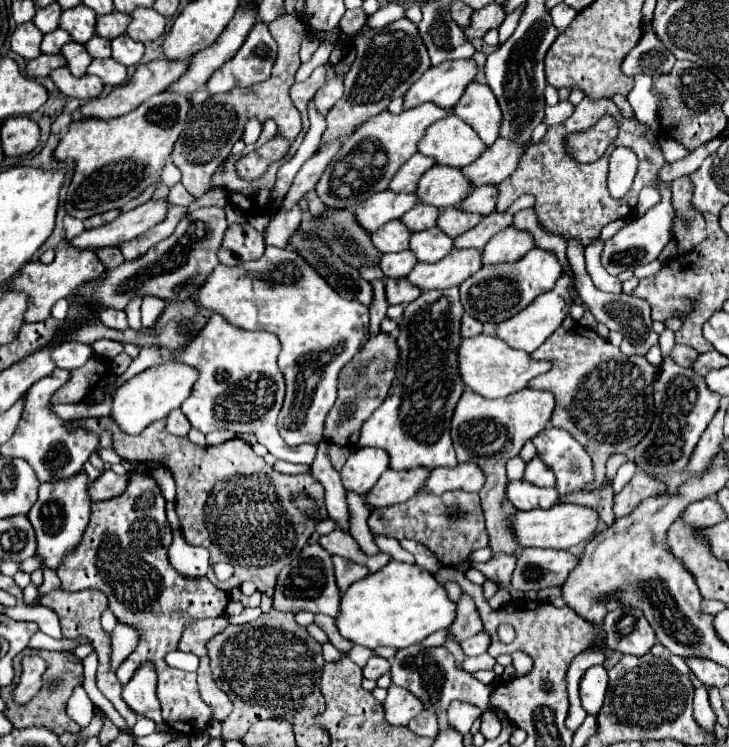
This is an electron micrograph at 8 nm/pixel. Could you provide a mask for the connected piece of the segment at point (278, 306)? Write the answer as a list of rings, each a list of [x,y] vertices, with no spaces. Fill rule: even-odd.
[[[267,246],[265,254],[259,260],[239,264],[237,268],[219,264],[213,270],[213,276],[209,276],[209,280],[201,286],[201,292],[197,292],[195,302],[221,314],[227,322],[235,326],[241,326],[245,330],[267,330],[279,336],[283,348],[279,356],[279,368],[285,374],[287,382],[285,404],[279,412],[277,422],[281,438],[289,446],[297,446],[303,442],[317,444],[317,440],[323,440],[323,420],[337,398],[337,374],[343,364],[347,364],[369,338],[369,308],[357,304],[355,300],[341,298],[327,284],[327,280],[317,270],[313,270],[309,262],[297,252],[275,246]]]

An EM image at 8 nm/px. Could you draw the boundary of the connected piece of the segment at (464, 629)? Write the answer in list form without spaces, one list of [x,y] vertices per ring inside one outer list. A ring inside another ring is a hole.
[[[463,592],[457,602],[457,620],[449,628],[447,636],[461,644],[463,640],[467,640],[469,636],[473,636],[481,630],[483,630],[483,624],[481,624],[481,616],[477,614],[477,606],[475,606],[473,598]]]

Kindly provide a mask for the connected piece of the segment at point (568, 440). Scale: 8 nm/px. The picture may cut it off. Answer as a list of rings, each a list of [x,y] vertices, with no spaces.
[[[549,426],[533,438],[533,444],[537,456],[553,470],[557,478],[555,488],[561,496],[583,490],[595,480],[591,456],[569,432]]]

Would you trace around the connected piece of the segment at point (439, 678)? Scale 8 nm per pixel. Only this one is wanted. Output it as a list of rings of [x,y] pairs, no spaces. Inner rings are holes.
[[[415,644],[409,648],[397,650],[397,654],[391,660],[391,682],[401,688],[409,688],[409,692],[423,702],[425,710],[429,710],[433,714],[447,712],[447,708],[453,700],[469,702],[469,704],[481,708],[483,712],[489,710],[491,688],[487,684],[479,682],[475,676],[463,676],[455,658],[443,646],[423,650],[419,644]]]

